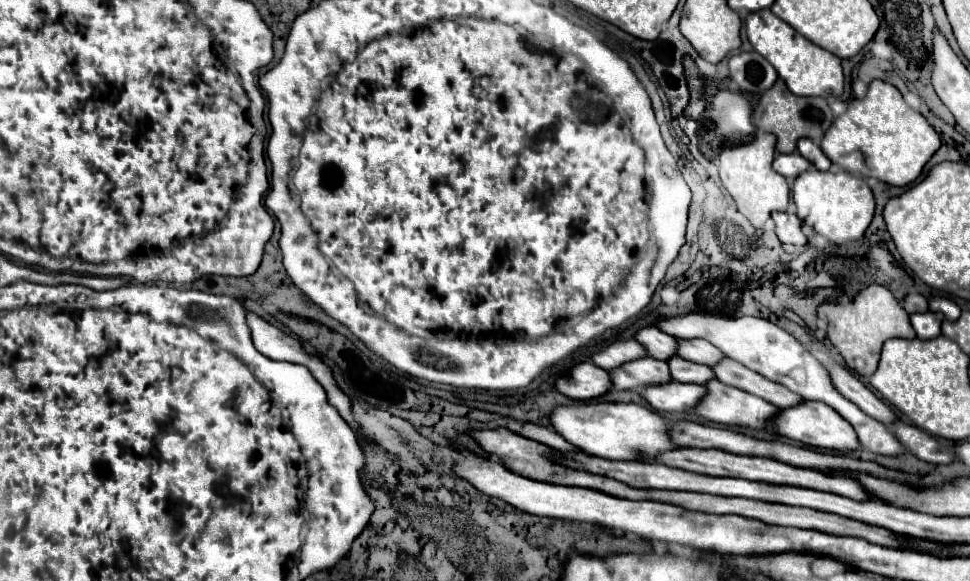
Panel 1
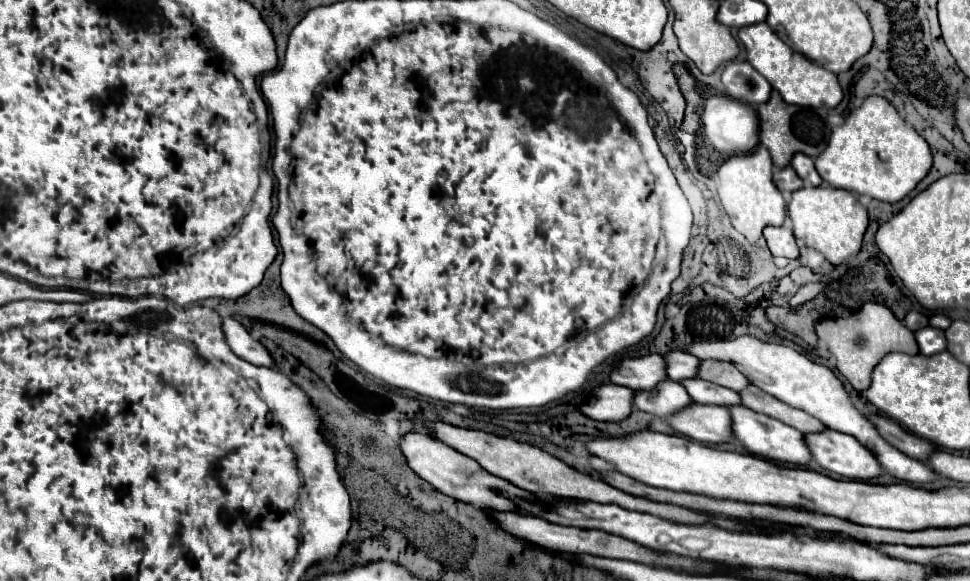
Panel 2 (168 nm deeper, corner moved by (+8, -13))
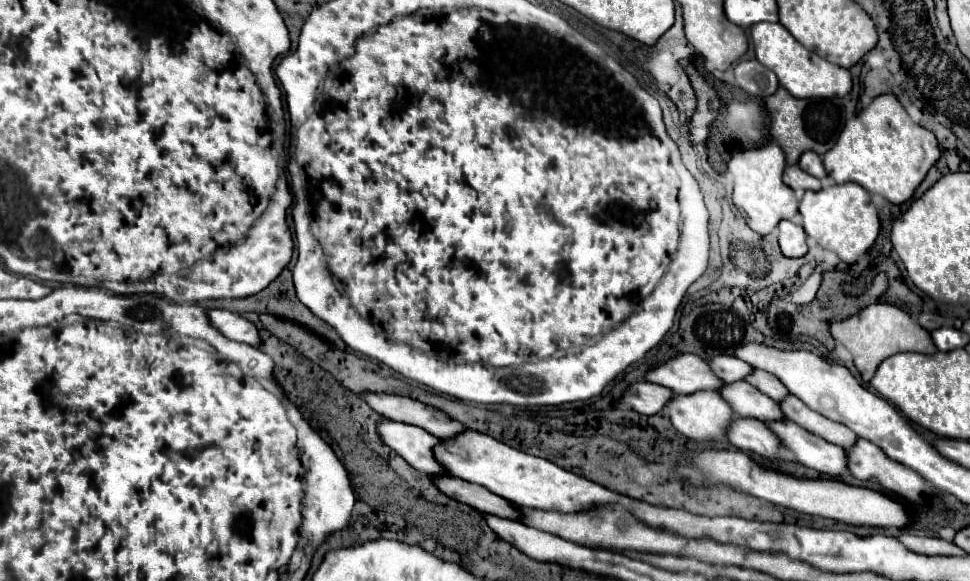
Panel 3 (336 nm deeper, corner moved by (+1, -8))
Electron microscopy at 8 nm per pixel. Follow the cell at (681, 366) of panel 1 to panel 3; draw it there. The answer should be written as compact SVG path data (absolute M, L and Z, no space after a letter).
M728 383L728 387L724 387L724 391L720 391L720 395L724 395L724 399L728 399L728 403L732 403L732 407L736 407L736 413L740 417L752 417L764 423L772 423L772 421L784 421L786 415L782 413L780 405L776 401L772 401L768 395L760 393L756 387L752 387L750 383Z

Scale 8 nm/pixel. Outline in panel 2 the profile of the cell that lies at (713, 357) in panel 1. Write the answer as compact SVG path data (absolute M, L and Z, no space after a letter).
M701 360L699 368L697 368L697 376L703 380L709 380L713 384L731 388L735 392L739 392L741 388L745 388L749 384L749 380L729 362L721 362L721 360Z

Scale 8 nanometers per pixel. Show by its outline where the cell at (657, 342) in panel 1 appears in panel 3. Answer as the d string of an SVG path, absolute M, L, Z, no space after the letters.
M716 355L708 363L712 363L712 371L716 371L716 375L720 375L720 379L724 379L726 383L744 381L754 371L752 365L730 355Z

